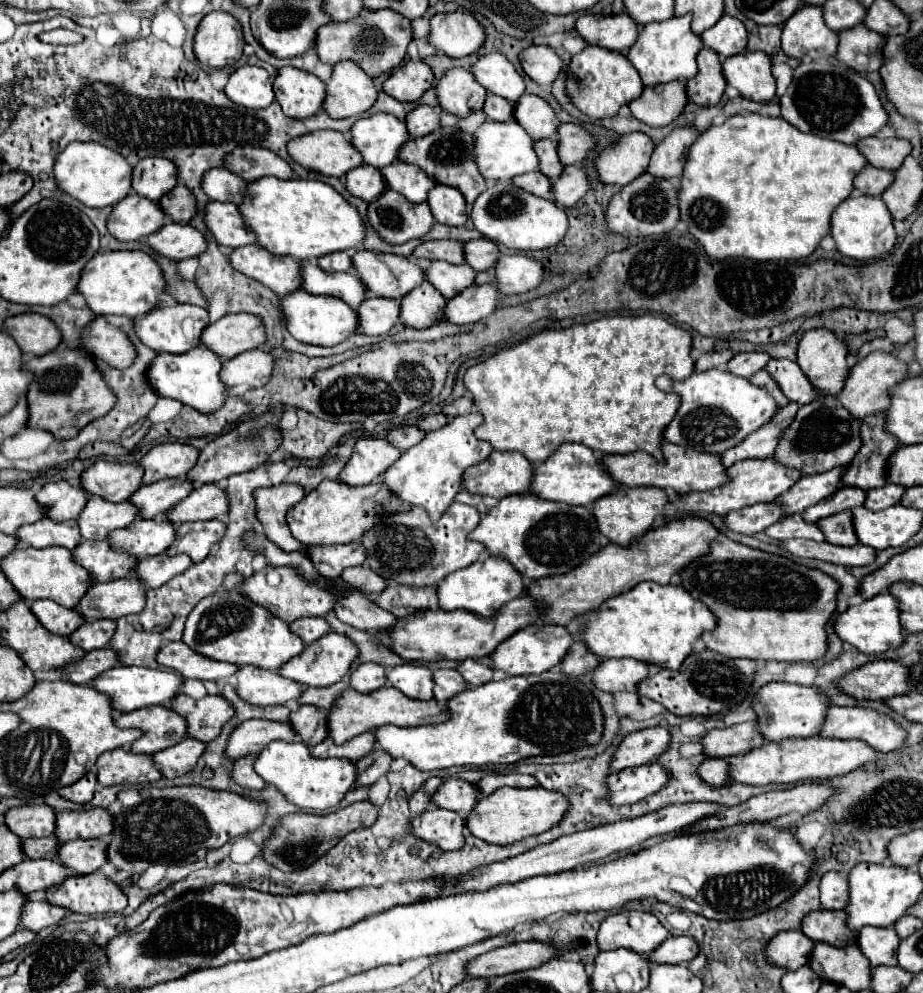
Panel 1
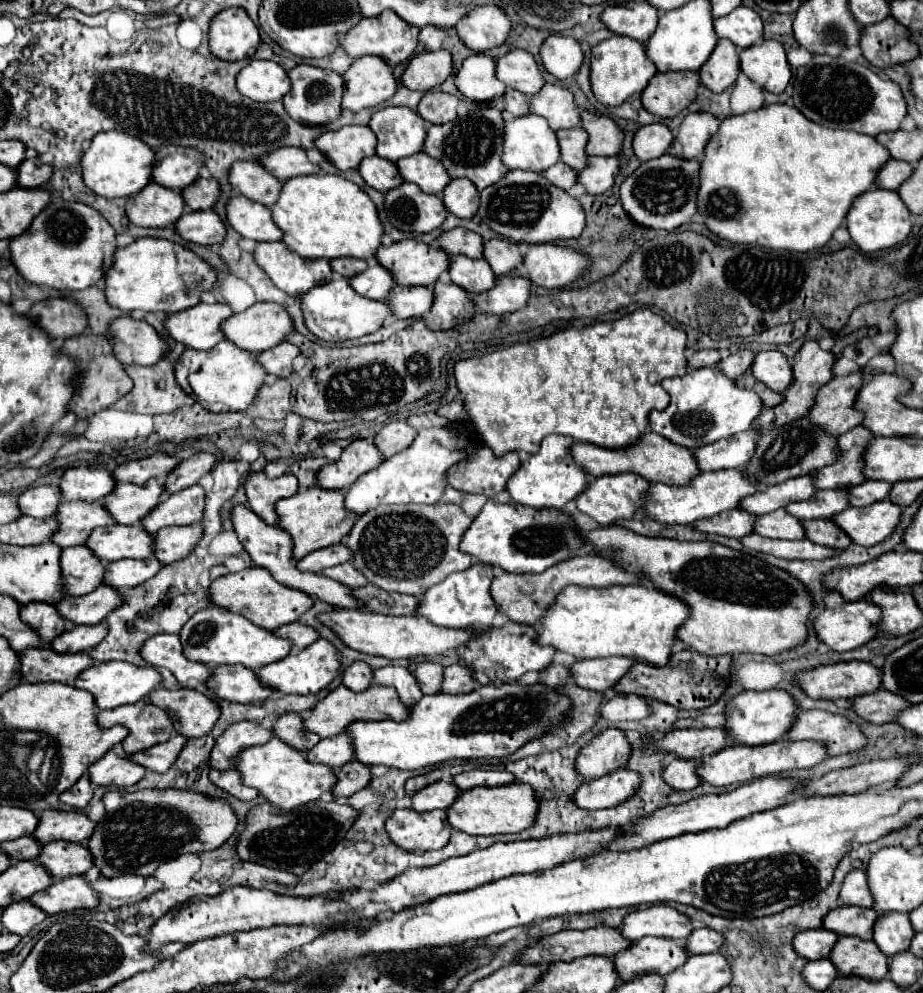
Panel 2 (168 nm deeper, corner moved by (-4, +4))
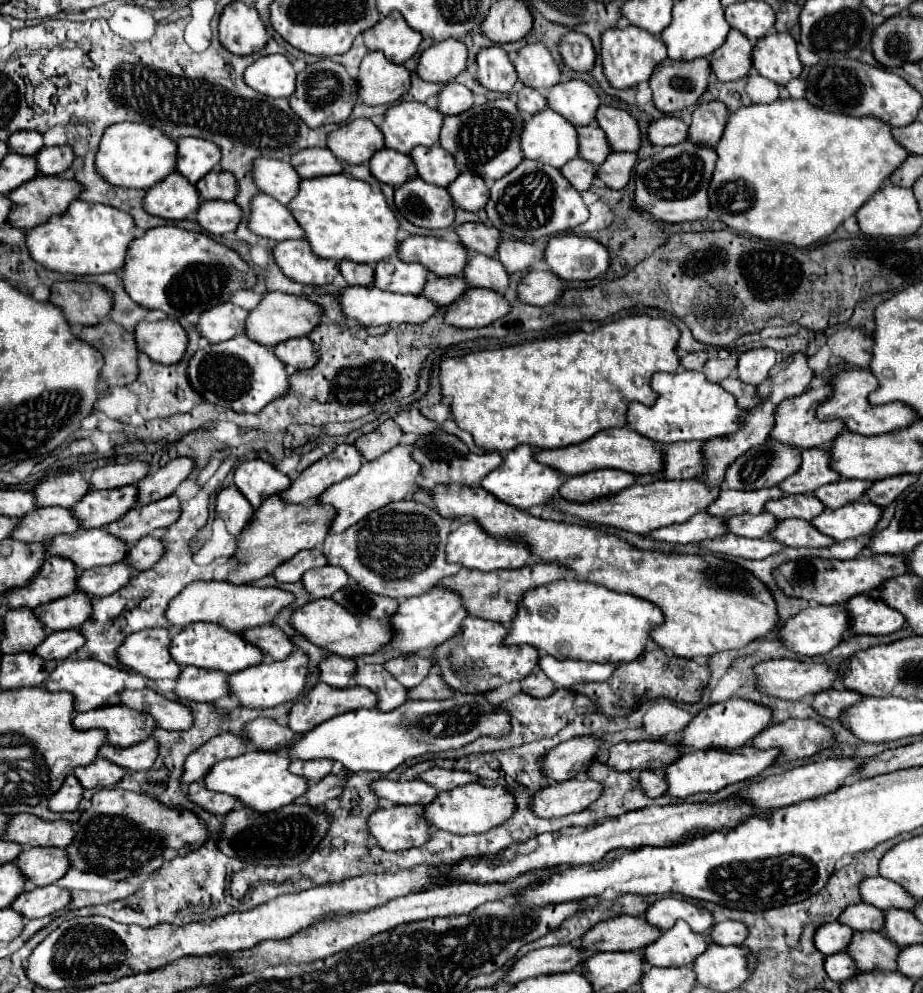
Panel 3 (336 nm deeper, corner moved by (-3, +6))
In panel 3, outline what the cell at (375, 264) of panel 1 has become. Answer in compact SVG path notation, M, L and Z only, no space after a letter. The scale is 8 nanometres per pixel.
M412 235L400 243L398 257L408 263L422 263L438 277L450 277L462 275L464 265L468 263L468 249L462 243Z

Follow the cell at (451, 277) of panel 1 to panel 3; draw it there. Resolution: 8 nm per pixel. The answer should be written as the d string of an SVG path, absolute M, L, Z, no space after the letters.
M474 253L462 275L470 287L486 287L492 291L504 291L510 283L510 275L498 259Z

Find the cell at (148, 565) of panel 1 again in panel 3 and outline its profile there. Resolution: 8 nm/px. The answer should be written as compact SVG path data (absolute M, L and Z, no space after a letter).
M126 563L108 565L108 567L100 567L100 569L86 569L78 575L76 589L80 589L86 595L92 595L92 597L106 597L106 595L114 593L116 589L124 587L130 581L132 573L134 571Z

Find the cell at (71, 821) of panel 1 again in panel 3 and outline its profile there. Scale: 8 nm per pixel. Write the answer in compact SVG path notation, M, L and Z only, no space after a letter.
M18 813L8 821L4 841L18 843L20 847L58 847L66 849L74 837L74 827L68 821L44 821L40 817Z

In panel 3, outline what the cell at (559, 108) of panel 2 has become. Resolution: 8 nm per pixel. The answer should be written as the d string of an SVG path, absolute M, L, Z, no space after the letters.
M572 79L548 89L548 107L564 115L572 125L582 127L596 121L596 109L600 107L600 97L594 87L586 81Z

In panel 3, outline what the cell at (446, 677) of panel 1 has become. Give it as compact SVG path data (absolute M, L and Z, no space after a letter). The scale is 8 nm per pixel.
M406 655L406 657L388 659L384 663L384 669L388 669L388 673L392 673L392 677L400 681L400 685L410 689L416 687L420 681L424 681L424 677L432 669L432 661L418 655Z

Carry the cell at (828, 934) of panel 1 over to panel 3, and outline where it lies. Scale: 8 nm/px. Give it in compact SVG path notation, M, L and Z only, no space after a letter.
M868 903L850 905L840 915L840 923L852 927L854 931L880 931L884 927L884 911Z

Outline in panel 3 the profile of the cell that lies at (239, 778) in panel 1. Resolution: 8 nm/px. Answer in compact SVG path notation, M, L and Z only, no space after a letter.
M202 781L188 785L188 799L212 815L226 815L236 807L236 799L226 793L212 793L204 789Z

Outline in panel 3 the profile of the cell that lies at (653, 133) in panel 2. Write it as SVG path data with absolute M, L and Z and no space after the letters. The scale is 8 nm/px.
M666 115L662 119L652 121L652 125L648 127L648 139L654 147L678 145L688 139L688 125L678 117Z

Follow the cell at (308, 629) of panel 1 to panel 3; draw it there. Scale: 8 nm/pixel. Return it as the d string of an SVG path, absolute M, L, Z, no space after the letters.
M272 625L252 627L242 631L240 635L248 639L252 645L256 645L266 657L272 657L274 661L282 661L284 657L288 657L288 653L294 651L294 645L288 641L288 637Z

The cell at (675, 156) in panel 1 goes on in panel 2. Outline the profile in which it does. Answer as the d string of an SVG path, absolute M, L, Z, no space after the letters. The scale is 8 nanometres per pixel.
M689 113L683 119L681 127L677 129L675 139L673 139L673 143L671 143L667 153L669 155L677 155L679 159L697 159L697 161L701 161L703 159L703 149L705 149L707 141L717 133L717 127L719 125L717 125L717 119L713 115L709 115L709 113Z

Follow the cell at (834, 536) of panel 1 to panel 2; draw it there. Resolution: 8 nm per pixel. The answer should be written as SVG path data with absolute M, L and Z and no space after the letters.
M833 519L803 521L803 527L805 527L807 539L811 539L813 543L827 545L827 547L833 547L833 549L845 549L851 543L851 539L845 535L845 531L841 531L833 523Z

